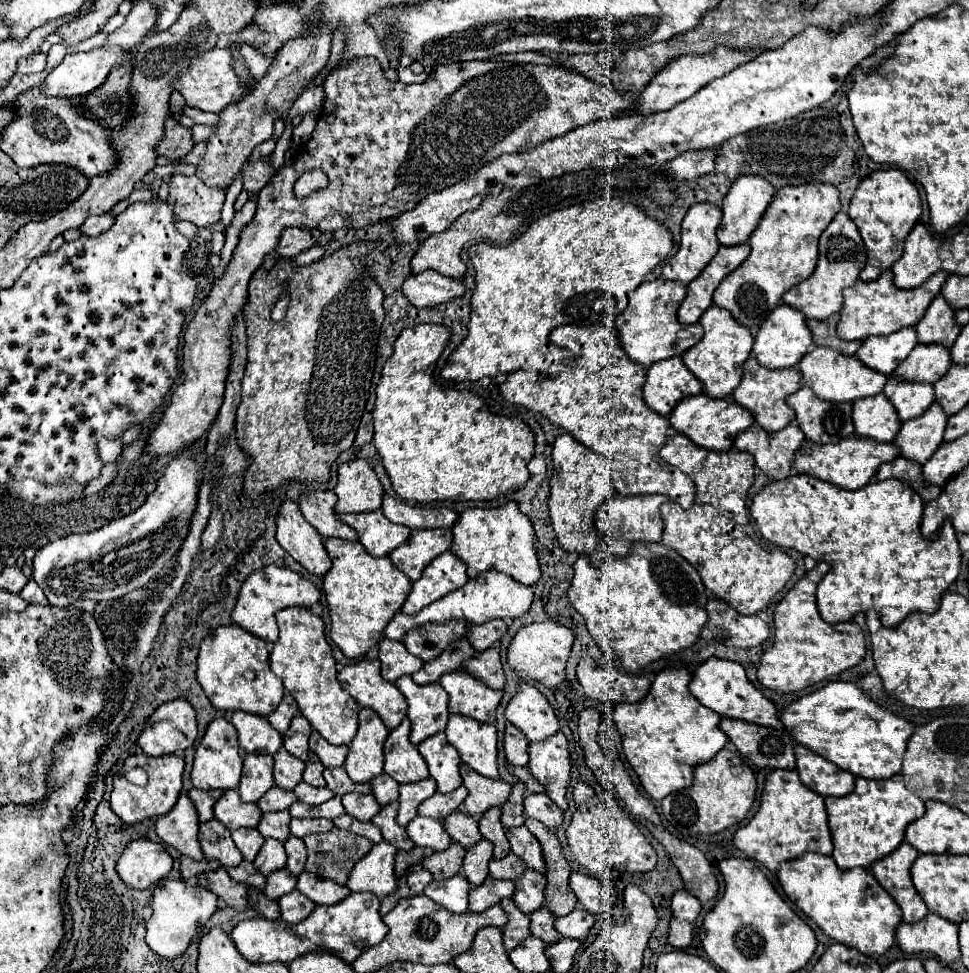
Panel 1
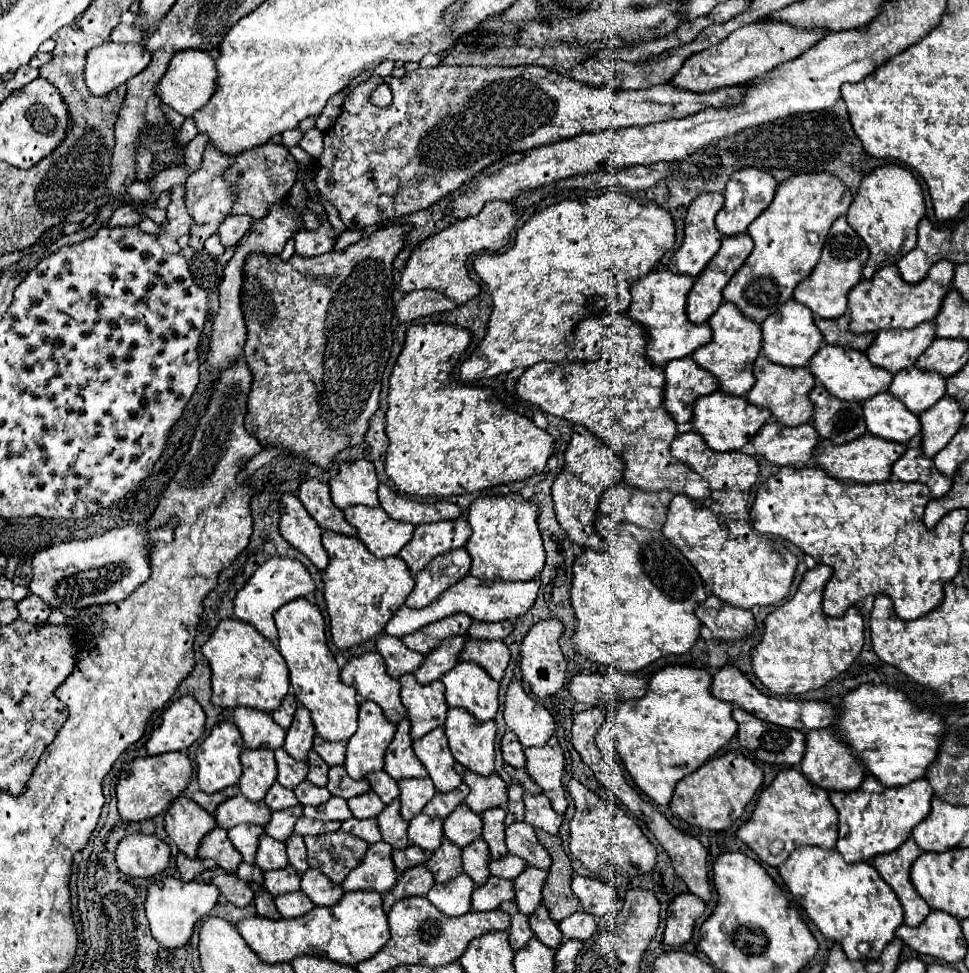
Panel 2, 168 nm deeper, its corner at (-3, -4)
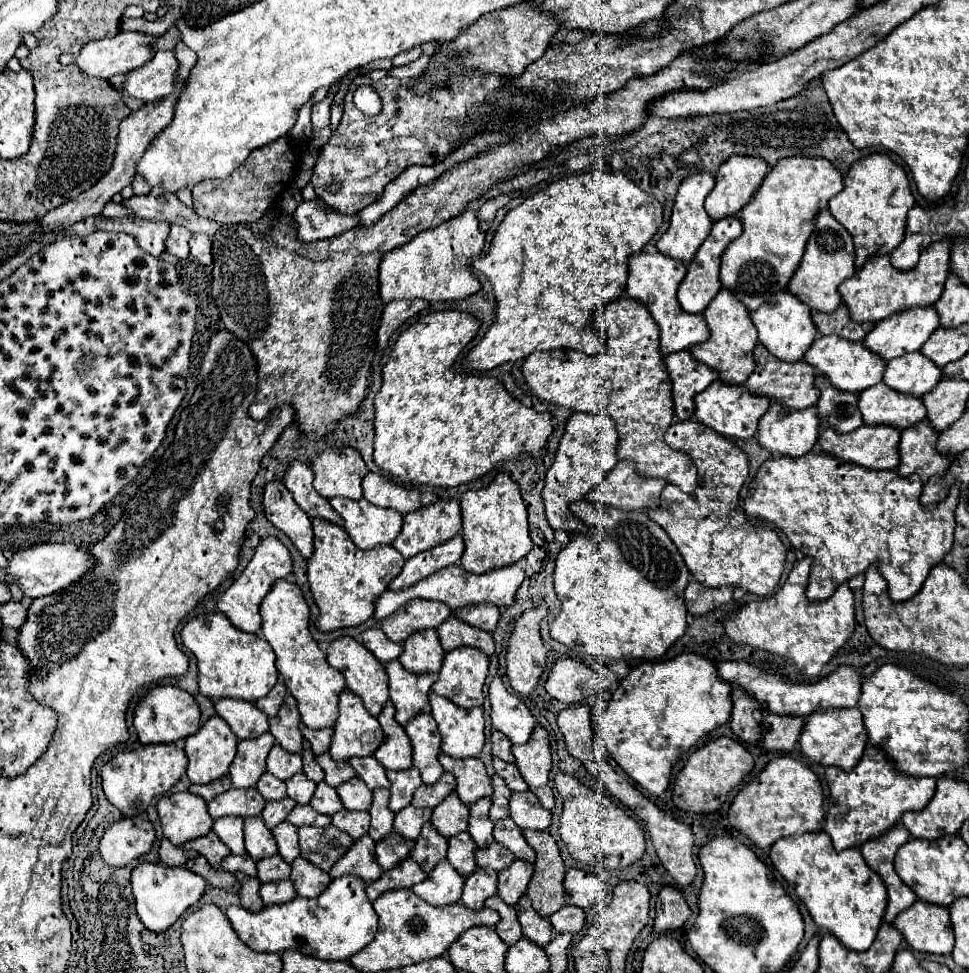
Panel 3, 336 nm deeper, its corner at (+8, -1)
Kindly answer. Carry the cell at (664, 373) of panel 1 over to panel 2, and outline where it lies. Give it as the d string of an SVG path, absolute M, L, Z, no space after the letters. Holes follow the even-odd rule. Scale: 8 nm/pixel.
M691 357L673 359L665 367L663 405L677 423L691 421L693 403L697 397L711 395L719 389L715 377L703 371Z

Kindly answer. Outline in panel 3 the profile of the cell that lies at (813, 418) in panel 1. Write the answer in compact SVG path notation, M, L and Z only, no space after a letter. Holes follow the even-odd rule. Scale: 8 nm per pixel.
M820 374L816 376L816 386L820 390L818 414L824 428L834 428L838 434L846 434L864 424L858 410L858 396L828 388L828 380Z

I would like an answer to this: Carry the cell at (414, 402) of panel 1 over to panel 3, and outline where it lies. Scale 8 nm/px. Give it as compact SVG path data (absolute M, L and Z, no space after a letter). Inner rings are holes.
M442 310L422 316L398 336L390 360L382 370L382 388L374 398L374 462L380 470L390 472L398 482L460 486L486 474L502 460L518 460L530 452L544 452L546 440L552 434L550 414L534 412L512 398L504 384L494 376L458 374L454 370L456 358L476 336L478 328L480 320L476 320L472 314Z

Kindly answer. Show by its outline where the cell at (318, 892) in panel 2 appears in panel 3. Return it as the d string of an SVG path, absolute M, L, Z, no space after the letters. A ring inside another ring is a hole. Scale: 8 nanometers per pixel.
M296 858L292 862L292 874L290 880L294 882L294 888L300 896L304 898L316 898L320 896L326 886L330 884L330 876L328 872L312 866L308 860L304 858Z

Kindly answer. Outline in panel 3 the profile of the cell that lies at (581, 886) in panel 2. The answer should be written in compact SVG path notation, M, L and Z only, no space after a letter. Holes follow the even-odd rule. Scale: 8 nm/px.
M570 868L564 880L566 894L570 896L570 904L578 908L590 908L596 900L606 896L604 882L592 872L584 872L580 868Z

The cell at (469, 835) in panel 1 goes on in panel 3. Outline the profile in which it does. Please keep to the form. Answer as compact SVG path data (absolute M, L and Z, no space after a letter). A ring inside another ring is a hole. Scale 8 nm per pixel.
M452 792L434 808L430 822L442 836L456 836L468 828L468 806Z

